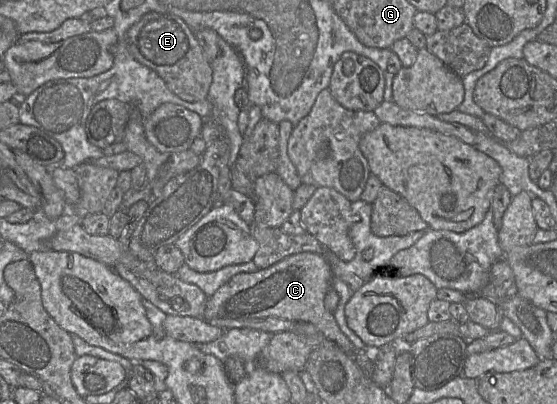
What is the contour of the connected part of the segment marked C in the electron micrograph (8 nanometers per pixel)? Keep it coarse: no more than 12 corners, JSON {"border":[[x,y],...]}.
{"border":[[297,253],[233,276],[208,297],[223,330],[265,318],[312,323],[356,350],[324,305],[332,270]]}

